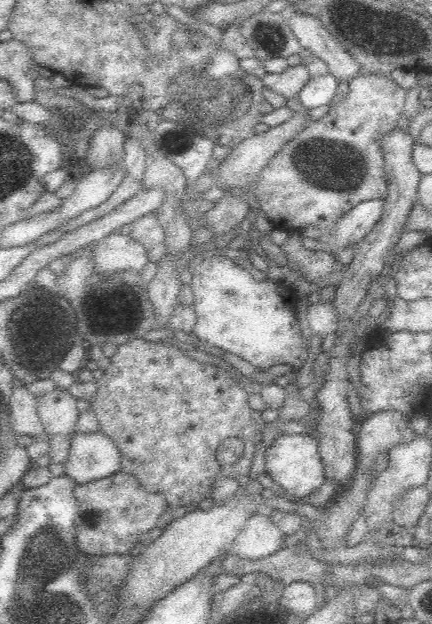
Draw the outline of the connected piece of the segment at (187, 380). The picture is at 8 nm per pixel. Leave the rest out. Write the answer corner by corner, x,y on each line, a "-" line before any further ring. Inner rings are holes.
136,342
118,345
103,364
101,378
94,381
97,394
89,401
89,410
96,414
99,431
116,443
121,454
119,470
136,477
148,492
160,493
169,509
211,498
214,480
222,476
249,482
252,458
262,442
267,422
263,421
261,412
250,407
247,388
240,387
224,368
200,363
174,343
-
239,439
244,442
242,457
219,463
216,450

